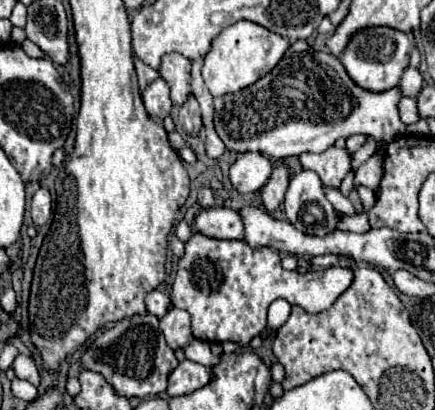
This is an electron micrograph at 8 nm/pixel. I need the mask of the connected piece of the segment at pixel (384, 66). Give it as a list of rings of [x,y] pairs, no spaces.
[[[373,27],[353,35],[347,49],[341,55],[341,61],[349,73],[349,77],[363,89],[369,91],[387,91],[399,85],[403,69],[409,65],[411,41],[405,33],[389,29],[389,27]]]

